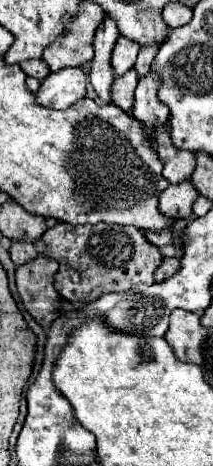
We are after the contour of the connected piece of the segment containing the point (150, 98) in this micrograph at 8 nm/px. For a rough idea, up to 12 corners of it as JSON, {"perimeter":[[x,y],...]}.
{"perimeter":[[153,74],[139,80],[133,116],[153,144],[157,126],[167,126],[169,110],[157,98]]}

